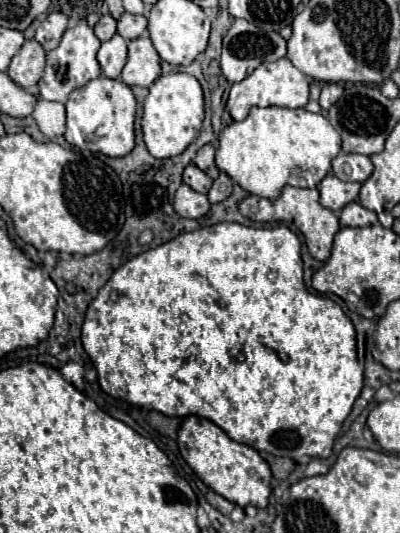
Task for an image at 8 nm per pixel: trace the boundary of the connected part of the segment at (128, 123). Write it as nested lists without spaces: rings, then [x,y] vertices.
[[[98,77],[70,93],[66,103],[68,123],[64,137],[72,147],[104,153],[108,157],[124,157],[134,149],[134,115],[136,99],[132,89],[120,79]]]

